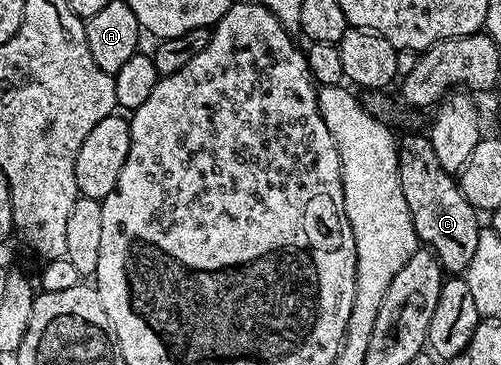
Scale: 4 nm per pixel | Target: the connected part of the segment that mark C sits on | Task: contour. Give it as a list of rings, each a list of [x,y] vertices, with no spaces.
[[[426,134],[407,135],[398,140],[397,146],[401,193],[405,193],[405,205],[409,205],[416,240],[435,254],[444,272],[466,272],[473,261],[473,253],[477,253],[480,212],[465,201],[456,176],[441,169],[441,161],[437,161],[437,153],[433,153],[433,145]]]

